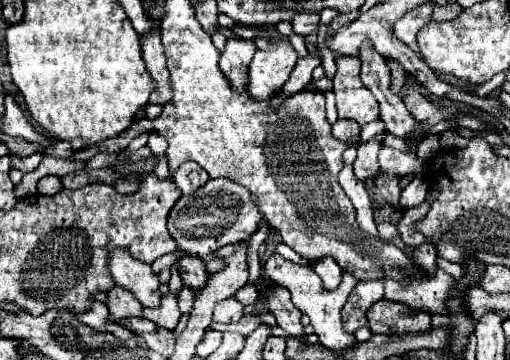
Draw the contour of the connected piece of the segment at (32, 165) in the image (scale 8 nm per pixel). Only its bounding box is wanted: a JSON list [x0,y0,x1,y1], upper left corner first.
[17,153,43,173]

